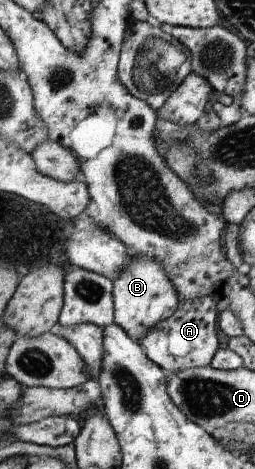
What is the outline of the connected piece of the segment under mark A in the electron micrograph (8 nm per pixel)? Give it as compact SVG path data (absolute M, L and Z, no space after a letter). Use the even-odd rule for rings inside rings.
M210 296L183 301L173 315L150 330L139 343L143 345L149 359L167 373L175 374L190 368L208 367L220 351L217 335L219 314L217 301Z

